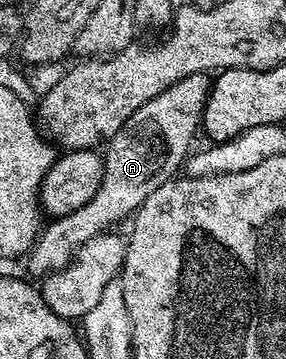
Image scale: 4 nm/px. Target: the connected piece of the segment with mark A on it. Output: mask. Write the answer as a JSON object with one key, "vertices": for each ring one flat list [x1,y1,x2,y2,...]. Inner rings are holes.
{"vertices":[[208,73,192,74,171,84,171,88,159,92,159,96,147,100,147,104,143,104,143,108,139,108,139,112,131,112,131,116,121,125,119,132,115,132,115,136,108,139,107,145,104,147,105,175,101,181,99,192,95,192,92,200,83,204,83,208,79,208,74,214,54,218,42,229,41,233,37,235,37,241,33,243,33,249,27,255,31,273,48,276,54,270,61,270,68,262,73,261,73,255,84,246,87,240,91,240,96,234,106,233,110,228,116,227,113,226,116,222,123,221,125,217,126,221,130,216,136,214,137,209,143,204,143,200,147,200,147,196,151,196,151,192,155,192,155,188,159,188,159,184,169,181,184,167,191,153,189,145,192,144,193,137,199,134,201,117,207,104,210,85,211,78]]}

